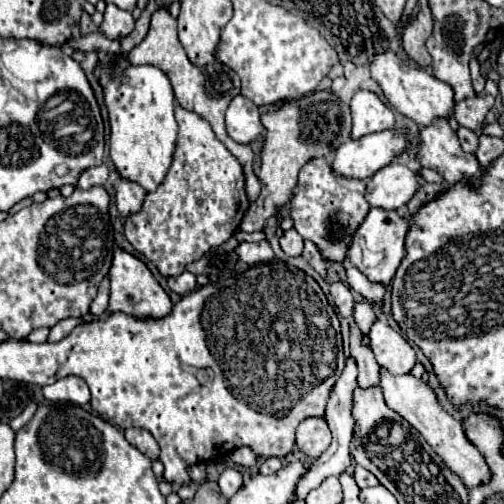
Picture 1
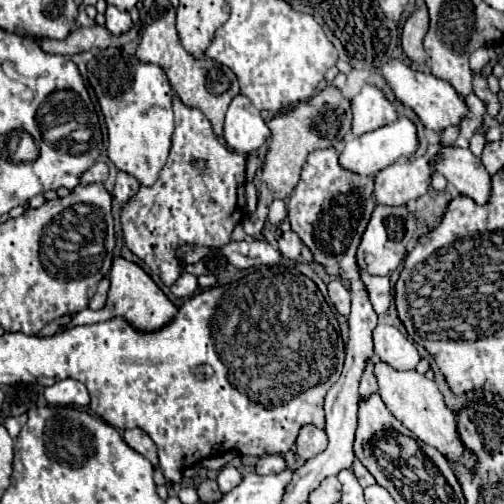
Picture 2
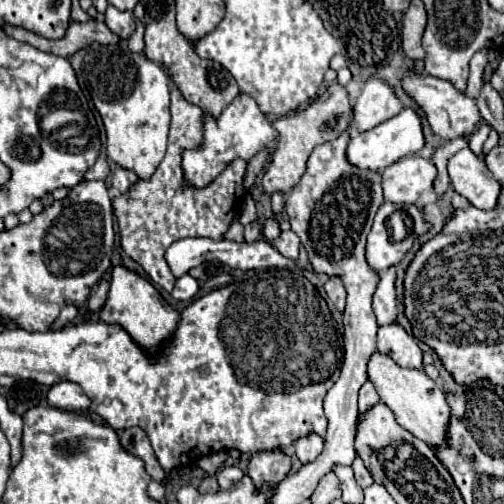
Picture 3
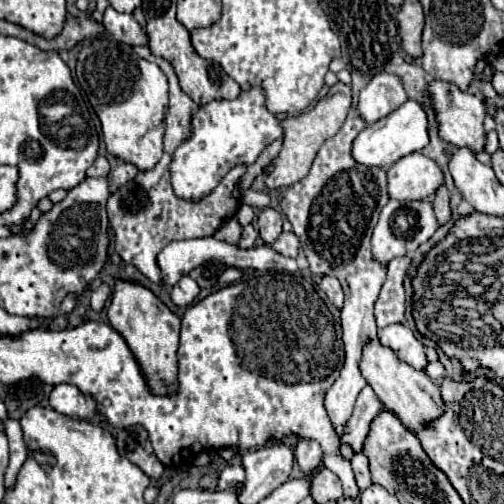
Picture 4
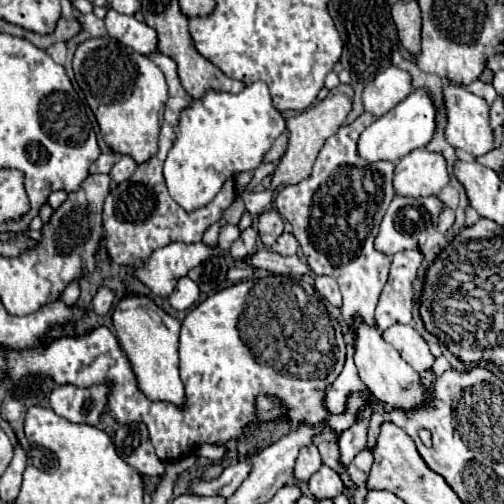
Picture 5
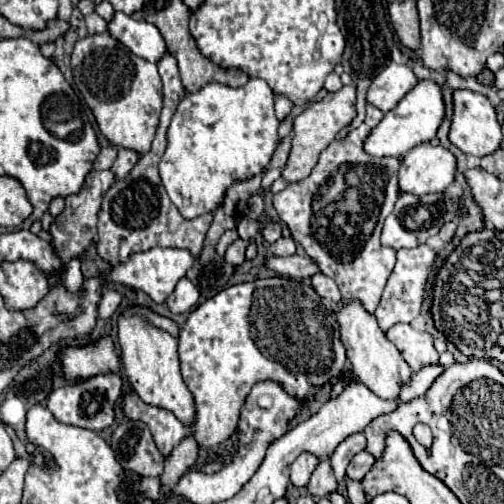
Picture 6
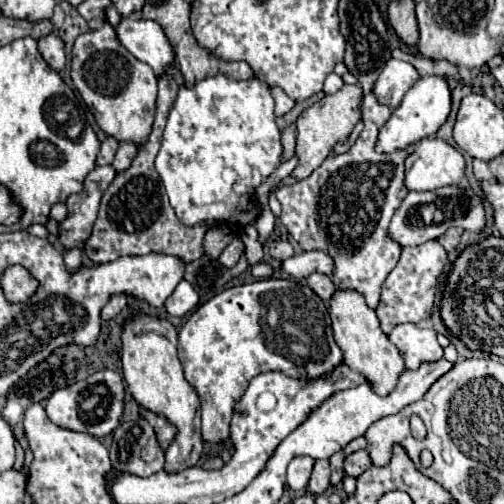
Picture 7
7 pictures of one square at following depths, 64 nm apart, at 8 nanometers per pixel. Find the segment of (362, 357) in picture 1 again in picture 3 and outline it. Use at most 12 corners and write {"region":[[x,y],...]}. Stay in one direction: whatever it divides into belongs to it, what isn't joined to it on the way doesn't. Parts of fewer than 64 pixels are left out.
{"region":[[366,380],[360,388],[360,412],[366,412],[380,398],[374,384]]}

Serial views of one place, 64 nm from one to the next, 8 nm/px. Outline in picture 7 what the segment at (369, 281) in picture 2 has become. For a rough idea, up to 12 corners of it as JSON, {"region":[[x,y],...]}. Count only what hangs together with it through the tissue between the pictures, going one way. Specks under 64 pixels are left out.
{"region":[[436,240],[402,248],[376,308],[384,334],[430,316],[450,268]]}

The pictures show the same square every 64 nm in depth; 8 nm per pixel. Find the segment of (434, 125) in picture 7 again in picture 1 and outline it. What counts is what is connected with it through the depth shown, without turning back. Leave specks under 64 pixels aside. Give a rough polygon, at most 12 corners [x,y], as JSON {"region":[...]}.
{"region":[[406,130],[348,140],[338,176],[368,180],[406,148]]}

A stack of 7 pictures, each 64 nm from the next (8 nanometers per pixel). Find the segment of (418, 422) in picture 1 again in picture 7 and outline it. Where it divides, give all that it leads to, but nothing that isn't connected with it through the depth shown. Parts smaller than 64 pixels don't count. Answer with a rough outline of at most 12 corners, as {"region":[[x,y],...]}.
{"region":[[364,296],[330,300],[344,364],[378,396],[396,388],[406,366]]}

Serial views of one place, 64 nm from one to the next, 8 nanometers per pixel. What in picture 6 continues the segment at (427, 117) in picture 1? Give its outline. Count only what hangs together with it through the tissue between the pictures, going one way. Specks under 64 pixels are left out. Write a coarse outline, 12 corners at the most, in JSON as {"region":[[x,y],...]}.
{"region":[[454,90],[448,140],[478,158],[500,146],[490,100]]}

